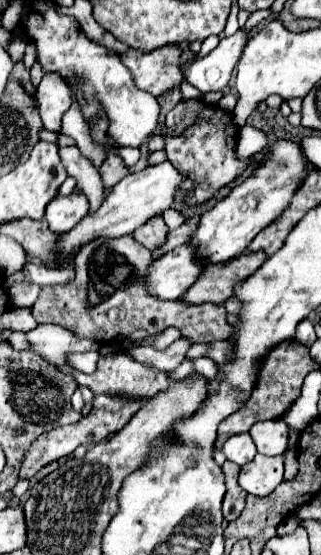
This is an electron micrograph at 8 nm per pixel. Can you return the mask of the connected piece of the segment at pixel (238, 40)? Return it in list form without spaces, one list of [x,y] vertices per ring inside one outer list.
[[[240,28],[236,34],[226,36],[220,44],[206,56],[198,56],[188,68],[182,66],[184,78],[196,86],[202,94],[220,92],[228,86],[232,70],[248,42],[252,30]]]

